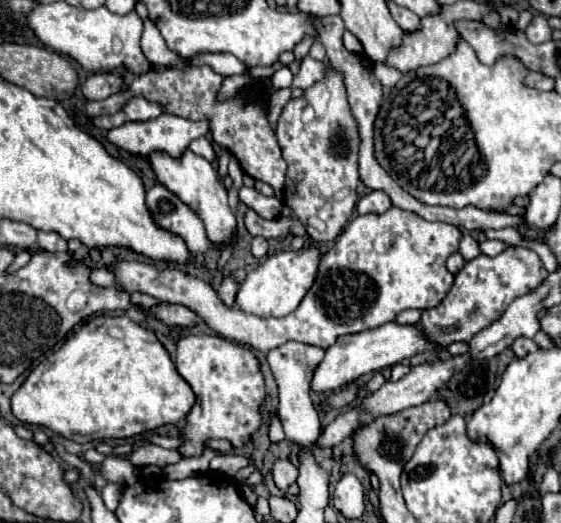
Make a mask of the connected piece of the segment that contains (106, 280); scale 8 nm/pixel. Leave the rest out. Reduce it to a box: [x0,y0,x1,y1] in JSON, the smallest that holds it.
[89,269,117,287]

